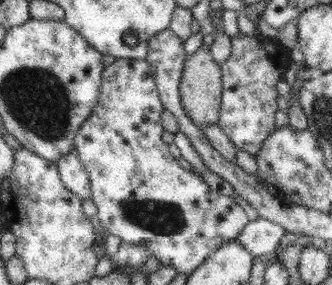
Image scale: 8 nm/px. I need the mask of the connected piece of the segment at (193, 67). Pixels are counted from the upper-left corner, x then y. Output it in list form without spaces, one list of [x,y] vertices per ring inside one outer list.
[[[209,46],[200,47],[195,54],[187,57],[181,83],[179,84],[179,93],[181,93],[181,103],[183,109],[185,109],[185,115],[201,129],[211,125],[218,125],[222,91],[220,64],[213,60]]]

